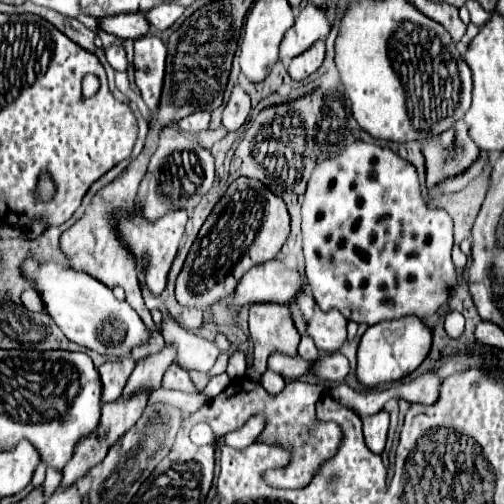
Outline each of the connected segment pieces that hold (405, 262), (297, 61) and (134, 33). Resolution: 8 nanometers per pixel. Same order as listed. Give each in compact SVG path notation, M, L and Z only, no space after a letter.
M354 141L342 153L316 161L302 203L302 237L306 279L322 311L338 309L348 321L376 325L404 315L426 319L456 295L452 263L452 217L442 207L430 207L420 191L418 171L388 147Z
M316 41L310 49L306 49L306 53L302 53L290 61L290 65L288 65L290 77L296 81L302 81L308 75L312 75L322 65L324 53L326 53L324 41Z
M126 13L126 15L104 17L100 21L100 29L122 39L138 39L150 33L150 23L146 21L144 13Z

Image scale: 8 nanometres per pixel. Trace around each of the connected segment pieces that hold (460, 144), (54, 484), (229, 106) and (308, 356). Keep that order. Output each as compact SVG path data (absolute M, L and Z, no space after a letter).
M458 121L452 131L424 141L422 153L426 157L426 181L428 187L436 185L444 177L462 173L478 157L478 147L468 137L464 121Z
M48 469L48 471L46 471L46 479L44 479L44 483L42 483L44 497L50 497L50 495L58 489L60 479L62 479L62 475L60 475L58 471L54 471L54 469Z
M234 87L232 93L230 93L230 99L224 107L224 113L222 113L222 125L228 129L228 131L236 131L242 127L242 123L246 121L250 113L250 97L246 95L246 91L242 87Z
M302 337L302 341L300 341L300 347L298 347L298 355L302 357L302 359L306 359L306 361L314 361L314 359L318 359L318 349L314 347L314 341L310 341L310 337Z

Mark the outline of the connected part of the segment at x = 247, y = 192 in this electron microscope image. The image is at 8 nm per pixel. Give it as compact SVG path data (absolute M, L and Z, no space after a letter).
M238 177L236 181L232 181L228 185L224 197L216 203L216 207L204 221L194 245L190 247L190 253L188 253L184 267L176 281L176 299L182 305L190 305L190 307L198 305L202 309L206 309L206 305L210 305L214 301L224 299L226 295L230 295L234 291L238 277L242 277L250 267L276 257L276 253L282 249L288 233L290 233L290 215L288 215L282 195L272 193L260 181L254 181L248 177Z

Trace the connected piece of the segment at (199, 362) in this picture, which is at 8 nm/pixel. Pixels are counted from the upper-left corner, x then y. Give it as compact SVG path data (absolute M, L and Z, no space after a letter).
M154 297L154 299L156 299L156 307L152 307L152 309L160 309L164 319L168 319L168 321L164 321L166 325L162 329L162 337L166 339L166 343L176 347L176 361L184 369L196 369L196 371L206 373L214 365L216 357L220 355L220 349L212 341L172 323L170 313L168 313L166 305L162 303L162 299L160 297Z

